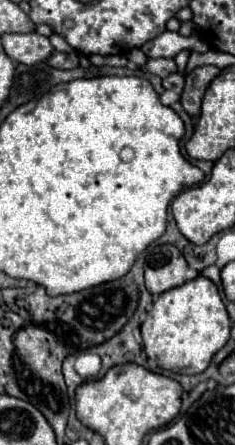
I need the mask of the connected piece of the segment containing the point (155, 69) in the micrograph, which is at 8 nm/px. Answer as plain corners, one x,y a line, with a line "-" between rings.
149,59
145,67
147,67
149,73
159,75
159,77
167,77
167,75
171,75
171,73
177,71
175,59

